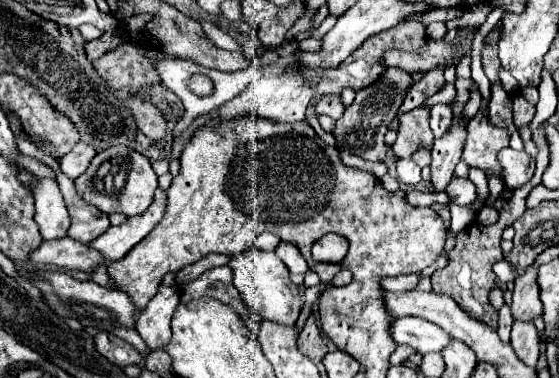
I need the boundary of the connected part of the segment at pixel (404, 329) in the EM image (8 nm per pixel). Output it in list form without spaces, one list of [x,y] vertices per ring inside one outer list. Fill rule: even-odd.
[[[417,317],[391,319],[389,333],[397,345],[409,345],[421,355],[441,351],[441,347],[451,341],[451,337],[441,327]]]

